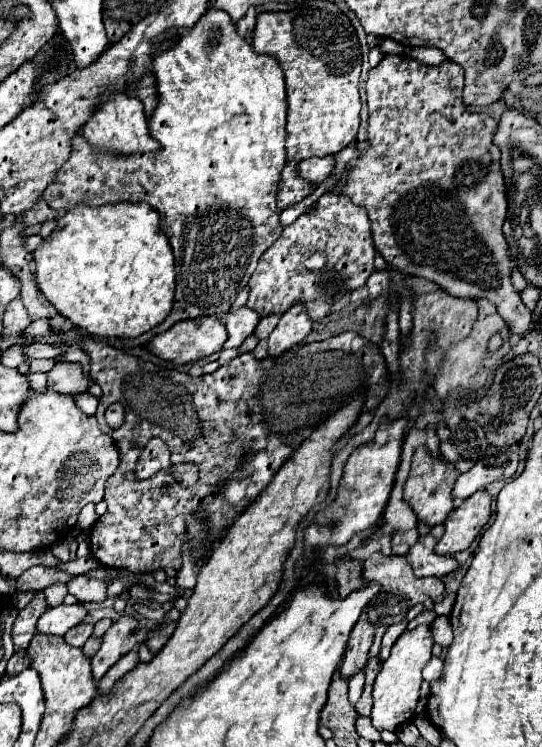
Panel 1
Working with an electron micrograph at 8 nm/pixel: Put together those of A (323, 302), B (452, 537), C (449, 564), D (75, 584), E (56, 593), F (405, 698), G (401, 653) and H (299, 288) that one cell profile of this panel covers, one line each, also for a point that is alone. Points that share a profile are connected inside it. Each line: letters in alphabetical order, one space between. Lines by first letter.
A H
B
C
D
E
F G

